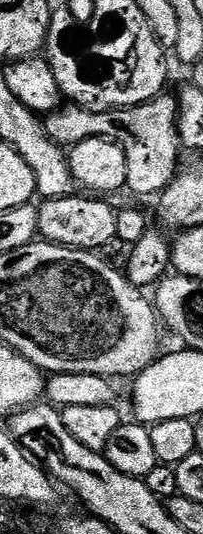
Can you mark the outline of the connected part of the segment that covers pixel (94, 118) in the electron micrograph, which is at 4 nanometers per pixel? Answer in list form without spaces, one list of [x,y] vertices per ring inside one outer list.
[[[169,93],[156,95],[150,103],[138,107],[119,107],[116,111],[88,111],[85,107],[65,105],[44,120],[43,126],[51,141],[72,149],[88,139],[106,139],[117,143],[127,157],[128,190],[137,195],[162,193],[179,175],[177,158],[183,154],[177,135],[178,100]]]

